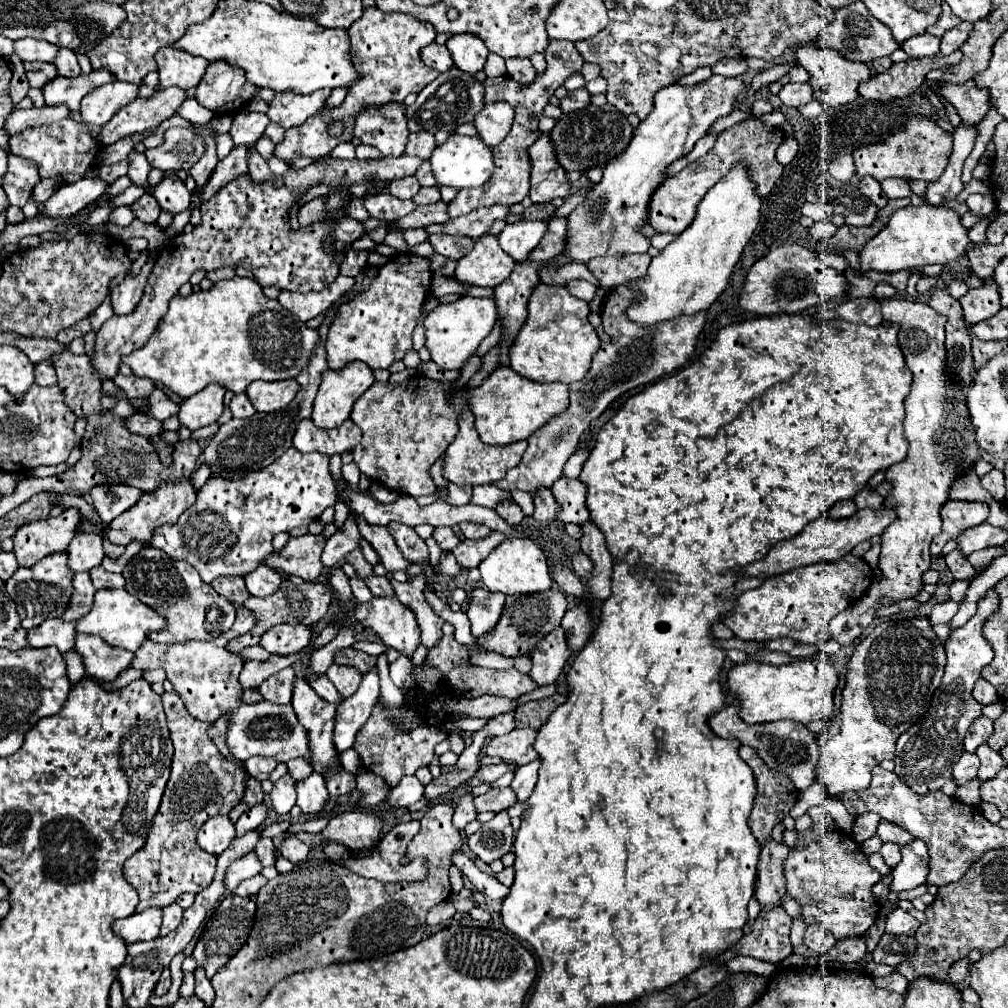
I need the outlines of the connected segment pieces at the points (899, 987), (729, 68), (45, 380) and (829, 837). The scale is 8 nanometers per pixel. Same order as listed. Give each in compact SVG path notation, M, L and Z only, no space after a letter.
M891 973L887 977L877 977L875 985L889 989L889 991L895 991L895 993L905 993L907 987L909 987L907 979L903 979L903 975L899 975L899 973Z
M721 59L715 65L711 65L713 75L723 75L723 77L739 77L747 71L745 59Z
M39 363L35 365L35 383L37 385L55 385L57 375L51 363Z
M829 831L805 849L791 851L783 863L783 873L787 879L787 893L791 893L797 903L815 903L823 909L823 920L808 925L823 925L831 935L835 933L835 943L839 939L865 935L879 917L879 903L871 887L881 881L881 875L869 865L859 845L839 831Z

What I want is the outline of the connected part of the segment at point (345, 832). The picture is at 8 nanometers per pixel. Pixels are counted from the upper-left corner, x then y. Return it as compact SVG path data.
M341 813L335 815L321 833L300 832L295 836L311 849L323 849L325 841L341 843L351 853L373 849L379 841L381 821L375 813Z

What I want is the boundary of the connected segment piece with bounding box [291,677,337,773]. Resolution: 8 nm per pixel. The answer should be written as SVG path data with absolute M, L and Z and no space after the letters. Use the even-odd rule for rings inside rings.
M295 677L291 705L297 713L299 723L309 731L313 769L321 773L329 767L335 767L337 753L331 737L335 727L337 705L327 703L325 699L319 699L319 695L311 691L311 685L301 677Z

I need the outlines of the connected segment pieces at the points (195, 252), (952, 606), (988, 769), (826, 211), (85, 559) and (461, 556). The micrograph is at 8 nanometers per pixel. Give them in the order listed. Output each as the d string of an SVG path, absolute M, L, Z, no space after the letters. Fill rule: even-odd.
M385 157L381 161L341 161L331 159L327 163L313 163L305 169L293 171L289 169L287 175L277 179L275 185L255 185L247 179L247 175L227 183L223 189L217 191L209 201L201 203L201 223L191 231L173 237L161 249L151 275L147 279L147 287L139 301L139 307L131 315L111 317L105 321L97 333L97 347L93 355L93 367L101 377L115 377L121 357L127 353L143 347L147 339L153 335L159 319L167 313L169 301L179 293L179 287L189 281L189 277L203 269L213 271L221 267L239 267L243 265L255 277L261 287L279 287L299 293L321 291L339 275L339 263L333 259L333 253L339 249L347 249L353 241L363 235L363 225L355 219L343 219L343 225L327 227L325 223L309 225L301 231L289 231L283 215L291 215L291 207L303 197L303 193L311 185L327 183L331 171L337 171L345 177L347 185L363 183L365 179L381 179L381 181L395 181L407 175L415 175L423 163L419 157ZM325 237L333 237L333 247L323 249Z
M947 601L947 603L939 603L933 607L931 611L931 625L939 625L939 623L949 623L953 619L953 615L957 613L957 603L955 601Z
M989 743L979 745L975 753L977 753L977 757L981 759L981 767L979 767L979 775L977 775L977 779L979 779L981 783L987 781L987 779L991 779L991 777L995 777L997 771L1003 769L1003 765L1005 765L1003 757L1001 757L997 751L991 751Z
M805 203L803 207L803 215L815 219L815 221L823 221L823 219L831 219L833 215L833 207L829 203Z
M77 533L67 549L69 553L69 567L79 571L89 571L97 565L101 565L105 551L103 551L103 537L101 535L85 535Z
M491 533L487 539L479 539L479 541L461 541L455 549L453 555L457 557L457 563L463 569L471 569L477 567L489 553L493 547L497 547L501 541L505 541L503 533Z

